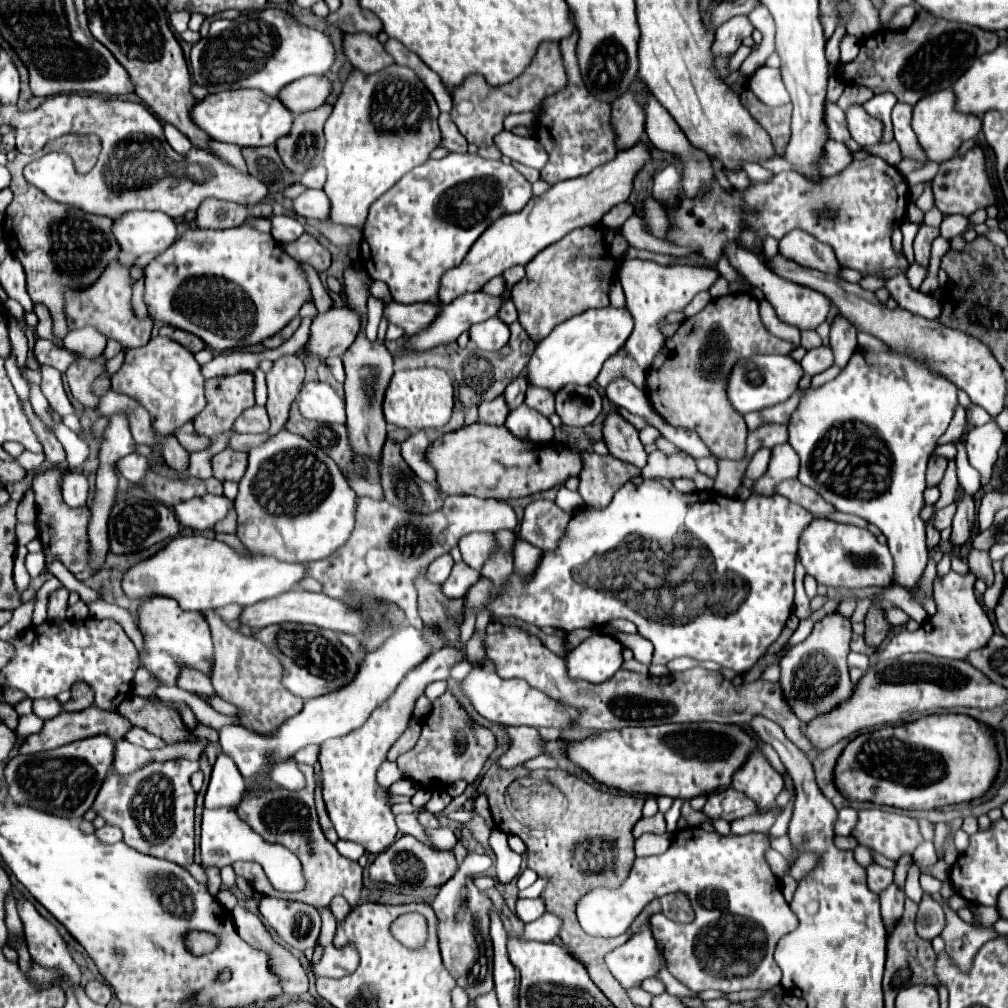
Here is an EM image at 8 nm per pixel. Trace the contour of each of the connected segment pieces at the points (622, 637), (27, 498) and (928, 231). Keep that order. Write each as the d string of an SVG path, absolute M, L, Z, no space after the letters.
M619 632L617 634L618 640L626 648L631 648L633 654L635 654L635 660L639 660L641 664L649 666L651 664L651 654L653 654L653 646L641 638L639 634L626 634Z
M31 488L23 494L17 506L17 522L35 522L35 498Z
M925 224L921 226L921 230L919 230L917 238L915 238L915 244L913 244L913 248L915 248L915 262L917 262L919 266L923 266L923 268L929 266L931 242L933 242L937 236L939 236L939 230L929 228L929 226L925 226Z

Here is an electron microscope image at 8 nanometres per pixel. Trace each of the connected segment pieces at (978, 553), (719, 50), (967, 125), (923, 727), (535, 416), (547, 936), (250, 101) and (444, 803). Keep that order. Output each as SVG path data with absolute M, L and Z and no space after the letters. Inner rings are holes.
M973 548L967 556L967 564L969 564L969 570L979 576L981 580L987 582L987 586L993 584L993 570L991 570L991 558L989 558L989 552L985 550L977 550Z
M735 16L731 20L727 20L723 26L719 26L715 30L715 44L713 44L713 52L715 58L719 56L731 56L743 42L743 38L753 34L753 24L749 22L747 16Z
M939 90L939 92L919 100L913 106L913 130L917 134L917 142L923 148L927 160L937 162L937 164L951 160L957 154L959 146L965 140L975 138L981 130L981 120L977 116L955 112L953 104L955 104L953 90Z
M929 714L901 726L887 726L853 738L841 752L833 770L835 788L847 800L873 802L903 810L937 810L945 804L969 802L983 796L997 774L999 754L989 730L965 714Z
M527 404L519 406L515 412L509 412L505 426L515 436L529 440L533 444L549 444L553 440L551 422L533 408L527 408Z
M545 912L541 918L537 918L531 924L525 924L525 930L521 934L523 940L541 940L541 942L549 942L555 936L559 936L559 928L561 928L561 920L555 914Z
M225 90L205 96L191 108L191 120L213 140L237 146L267 146L291 130L293 114L277 100L257 90Z
M435 790L425 808L429 812L433 812L433 814L439 814L439 812L443 812L449 806L449 802L451 802L451 796L449 796L447 790Z

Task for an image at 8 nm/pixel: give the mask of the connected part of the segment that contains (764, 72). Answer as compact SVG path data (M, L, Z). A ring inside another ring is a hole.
M759 68L749 80L749 88L753 88L757 98L769 107L789 102L789 92L785 90L781 72L777 68Z

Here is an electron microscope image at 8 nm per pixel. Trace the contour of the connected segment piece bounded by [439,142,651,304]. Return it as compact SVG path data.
M635 144L629 150L623 150L615 156L615 160L607 162L601 168L595 168L593 172L557 182L551 186L545 194L531 198L529 204L515 214L499 216L483 236L475 242L475 248L467 252L467 260L463 264L451 268L451 272L443 274L441 288L439 288L439 298L441 302L451 302L457 296L469 292L477 292L487 280L503 274L503 270L515 266L515 264L527 264L529 260L535 258L537 252L547 248L549 244L555 244L561 240L565 234L569 234L575 228L589 226L601 222L603 214L607 214L613 206L625 202L633 190L633 180L637 172L645 166L649 160L649 148L645 144Z

